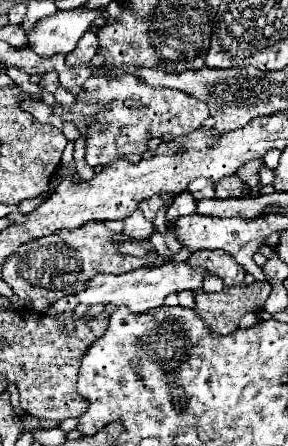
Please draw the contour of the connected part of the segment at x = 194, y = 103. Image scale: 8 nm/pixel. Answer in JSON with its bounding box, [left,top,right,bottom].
[20,75,210,167]

